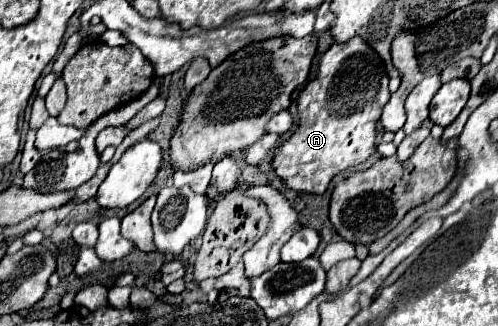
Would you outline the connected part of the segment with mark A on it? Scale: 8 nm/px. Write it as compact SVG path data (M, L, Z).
M352 37L346 43L334 43L318 59L316 75L296 99L300 119L290 139L276 149L272 169L288 189L324 195L338 173L364 163L376 153L378 119L388 99L388 75L378 53L360 37Z

